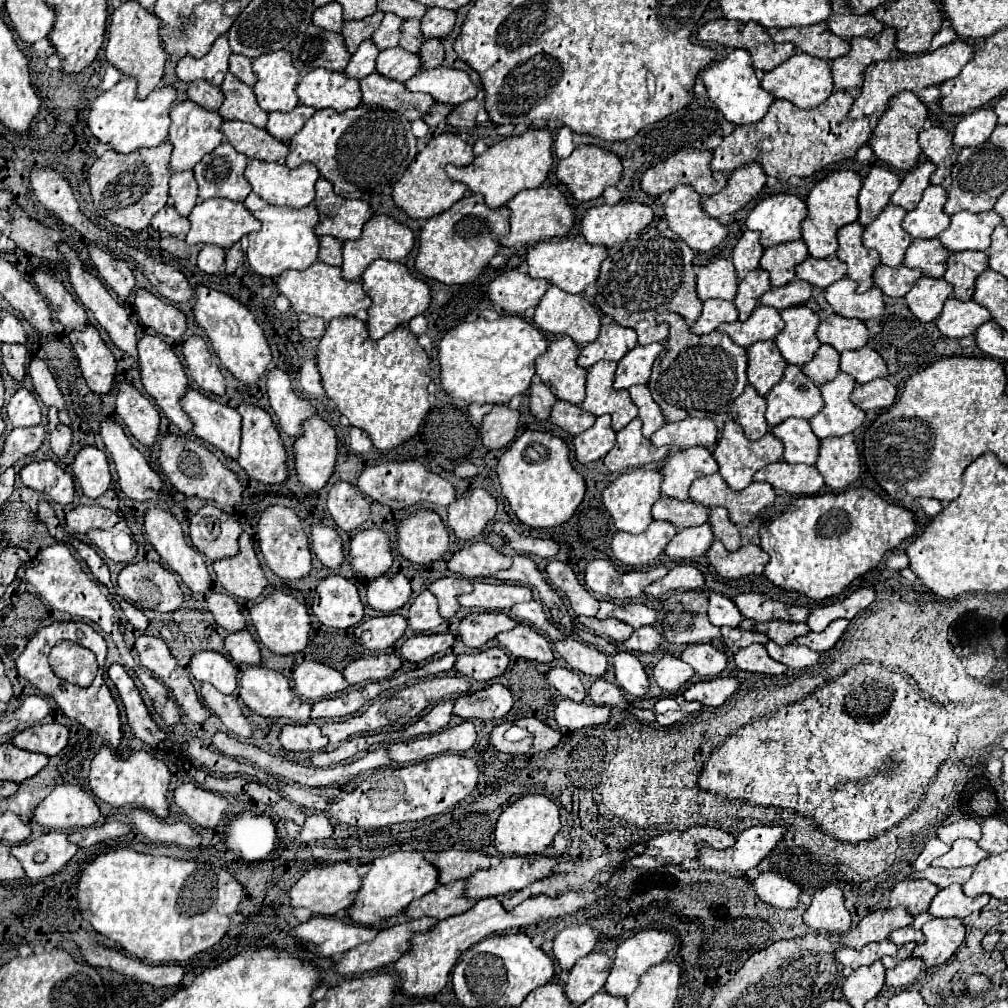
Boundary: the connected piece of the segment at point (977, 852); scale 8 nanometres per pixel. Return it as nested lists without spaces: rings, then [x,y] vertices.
[[[957,839],[951,845],[951,851],[945,853],[943,857],[935,859],[931,865],[935,867],[973,867],[977,865],[981,859],[987,859],[989,853],[983,851],[975,841],[971,839]]]

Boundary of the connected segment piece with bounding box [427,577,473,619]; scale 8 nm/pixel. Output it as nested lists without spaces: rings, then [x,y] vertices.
[[[441,577],[441,579],[433,581],[427,589],[437,597],[437,601],[439,601],[439,615],[445,617],[445,619],[453,617],[455,611],[459,609],[457,595],[473,591],[471,581],[467,581],[463,577]]]

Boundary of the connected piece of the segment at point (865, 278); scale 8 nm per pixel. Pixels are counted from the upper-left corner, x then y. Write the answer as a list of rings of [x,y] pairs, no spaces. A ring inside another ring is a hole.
[[[851,223],[839,229],[839,249],[837,257],[847,263],[847,277],[859,283],[857,291],[867,291],[873,283],[873,271],[881,263],[877,251],[867,249],[861,243],[863,227],[861,223]]]

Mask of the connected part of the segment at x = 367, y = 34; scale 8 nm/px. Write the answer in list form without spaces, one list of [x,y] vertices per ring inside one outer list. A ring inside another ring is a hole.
[[[377,11],[377,13],[373,13],[371,17],[361,19],[361,21],[345,21],[343,37],[345,37],[347,49],[353,53],[353,51],[357,51],[357,47],[359,47],[365,39],[371,39],[373,31],[381,25],[381,19],[383,19],[383,17],[385,17],[385,13],[383,13],[383,11]]]

